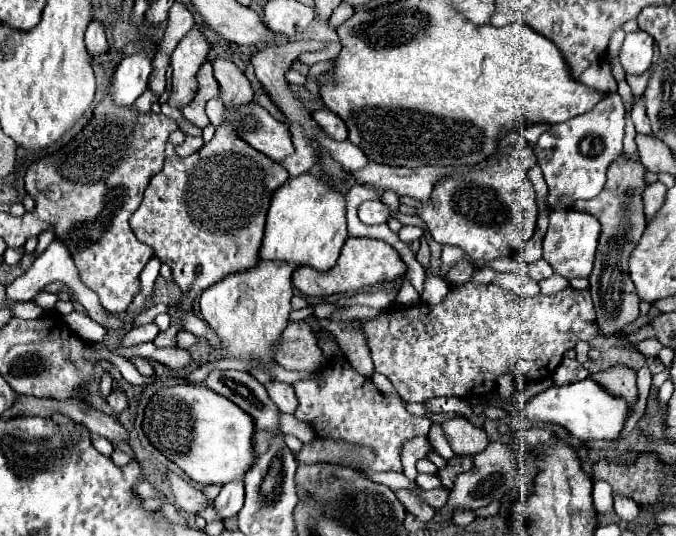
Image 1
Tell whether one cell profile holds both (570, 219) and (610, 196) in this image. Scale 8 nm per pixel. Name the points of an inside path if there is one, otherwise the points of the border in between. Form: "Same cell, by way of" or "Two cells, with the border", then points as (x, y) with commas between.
Two cells, with the border (571, 209), (593, 214), (602, 225), (602, 233), (595, 253), (593, 270), (588, 279)

